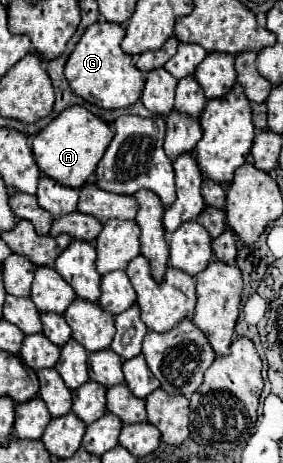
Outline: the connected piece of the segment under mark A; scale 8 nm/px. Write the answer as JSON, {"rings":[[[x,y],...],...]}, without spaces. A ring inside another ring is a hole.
{"rings":[[[72,105],[54,117],[38,135],[34,135],[32,153],[44,175],[78,189],[94,173],[112,137],[114,131],[102,117],[94,115],[82,105]]]}

